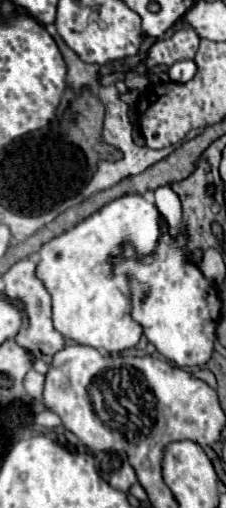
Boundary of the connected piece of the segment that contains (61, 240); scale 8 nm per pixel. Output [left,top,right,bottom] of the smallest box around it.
[35,195,161,353]

